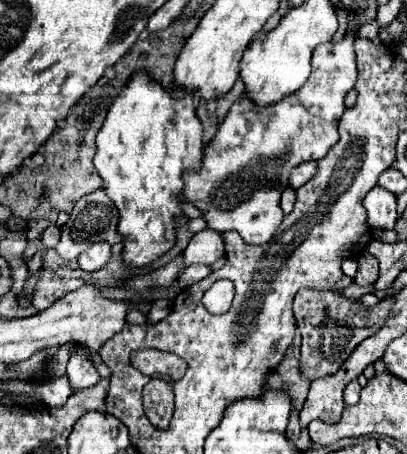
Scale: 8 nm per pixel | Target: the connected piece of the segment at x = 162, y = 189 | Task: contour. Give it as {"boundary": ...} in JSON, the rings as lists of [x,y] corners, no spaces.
{"boundary":[[[136,70],[124,84],[120,96],[108,108],[106,120],[96,136],[96,146],[98,152],[94,156],[94,166],[104,180],[108,198],[120,212],[118,232],[124,236],[124,262],[128,266],[146,266],[174,244],[174,216],[182,212],[178,200],[178,194],[184,188],[182,172],[200,168],[202,122],[196,114],[192,92],[174,98],[174,94],[158,84],[146,70]]]}

